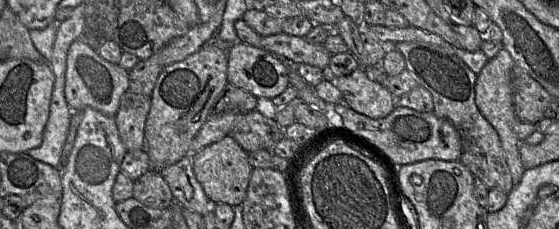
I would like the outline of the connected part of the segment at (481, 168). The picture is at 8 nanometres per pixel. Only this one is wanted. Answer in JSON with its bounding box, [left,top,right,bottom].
[395,42,514,194]

